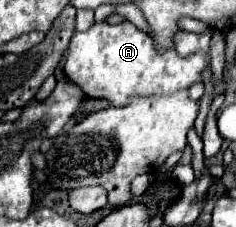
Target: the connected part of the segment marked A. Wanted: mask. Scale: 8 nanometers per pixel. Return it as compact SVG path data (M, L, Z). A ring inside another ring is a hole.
M102 22L72 36L64 72L88 98L108 100L110 106L126 106L136 96L168 96L176 90L190 88L192 84L202 82L206 66L208 58L204 54L182 58L176 50L156 52L154 40L146 32L140 32L132 22L116 26Z

